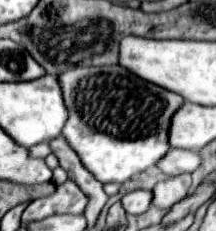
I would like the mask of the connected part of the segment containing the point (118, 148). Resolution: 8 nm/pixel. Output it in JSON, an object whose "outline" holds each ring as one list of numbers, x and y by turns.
{"outline":[[122,65,74,67,60,75,60,83,64,87,64,101,68,101,70,111,68,123,64,125,64,137,80,155,84,167,88,167,96,179,102,179,102,183,124,183,158,165,158,161,170,151,170,123,174,113,184,105,184,99,180,95,140,79]]}

